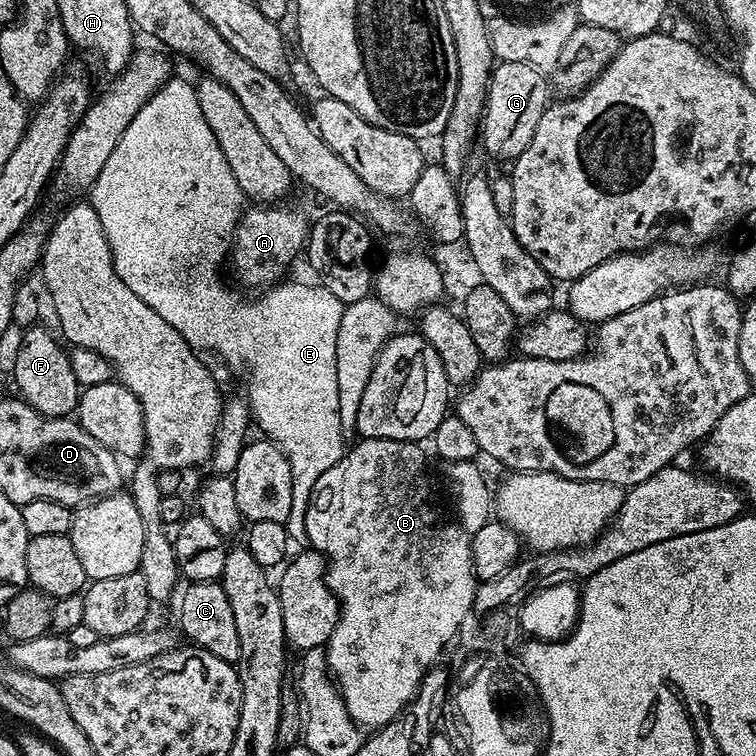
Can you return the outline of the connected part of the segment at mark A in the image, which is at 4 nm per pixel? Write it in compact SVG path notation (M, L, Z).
M287 203L275 206L252 206L240 218L236 234L232 238L230 264L236 267L236 276L248 288L264 290L285 279L284 271L296 255L305 251L310 231L307 220L296 208L287 208Z

